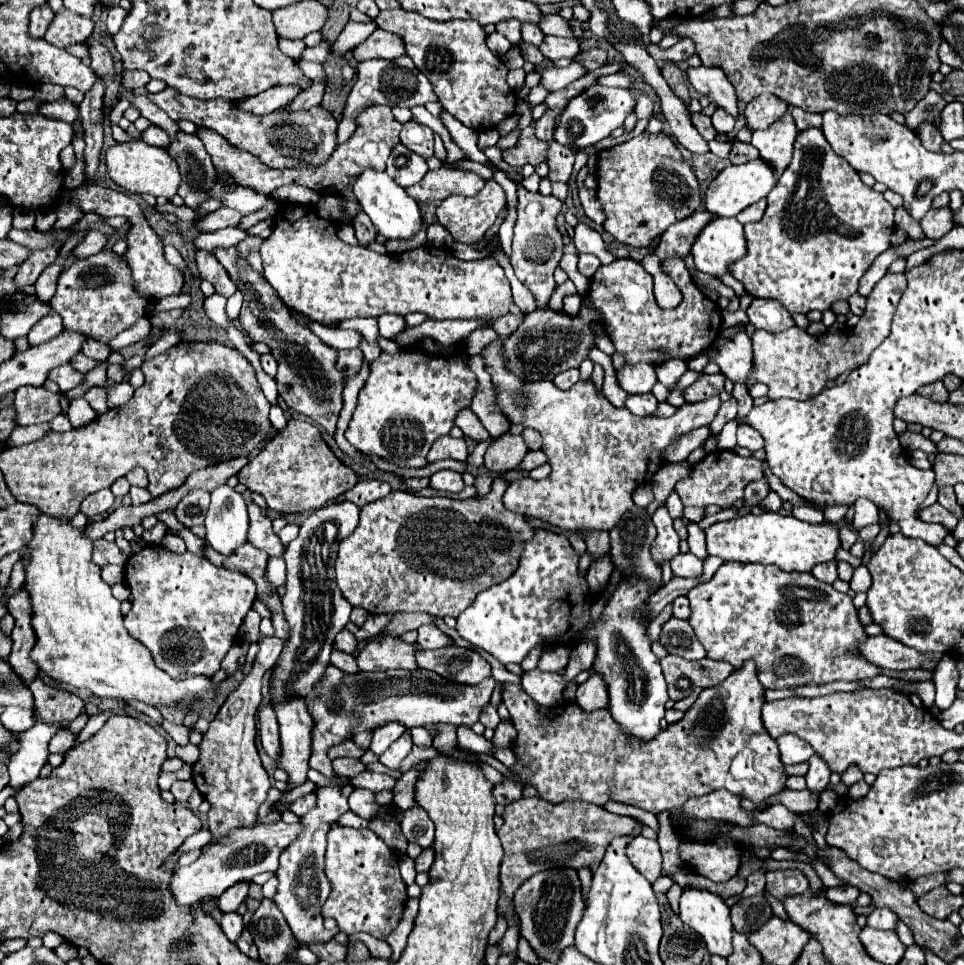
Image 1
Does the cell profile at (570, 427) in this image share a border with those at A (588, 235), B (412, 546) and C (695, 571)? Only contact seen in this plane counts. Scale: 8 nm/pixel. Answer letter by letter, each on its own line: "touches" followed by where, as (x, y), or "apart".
A: apart
B: touches (512, 510)
C: apart

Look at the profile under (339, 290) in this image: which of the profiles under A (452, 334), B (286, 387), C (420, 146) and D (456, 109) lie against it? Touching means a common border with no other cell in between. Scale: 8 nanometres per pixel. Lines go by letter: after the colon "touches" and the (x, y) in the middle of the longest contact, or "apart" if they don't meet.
A: touches (457, 319)
B: touches (275, 291)
C: apart
D: apart

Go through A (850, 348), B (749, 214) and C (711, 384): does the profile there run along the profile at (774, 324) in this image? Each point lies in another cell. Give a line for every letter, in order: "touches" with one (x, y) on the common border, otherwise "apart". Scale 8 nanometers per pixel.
A: touches (775, 331)
B: apart
C: apart

